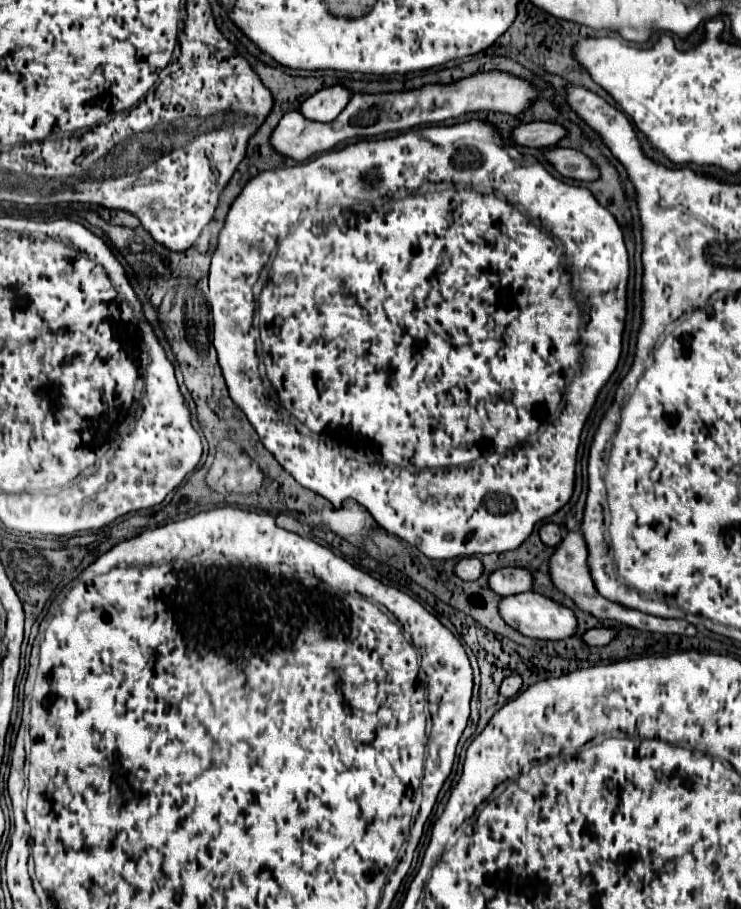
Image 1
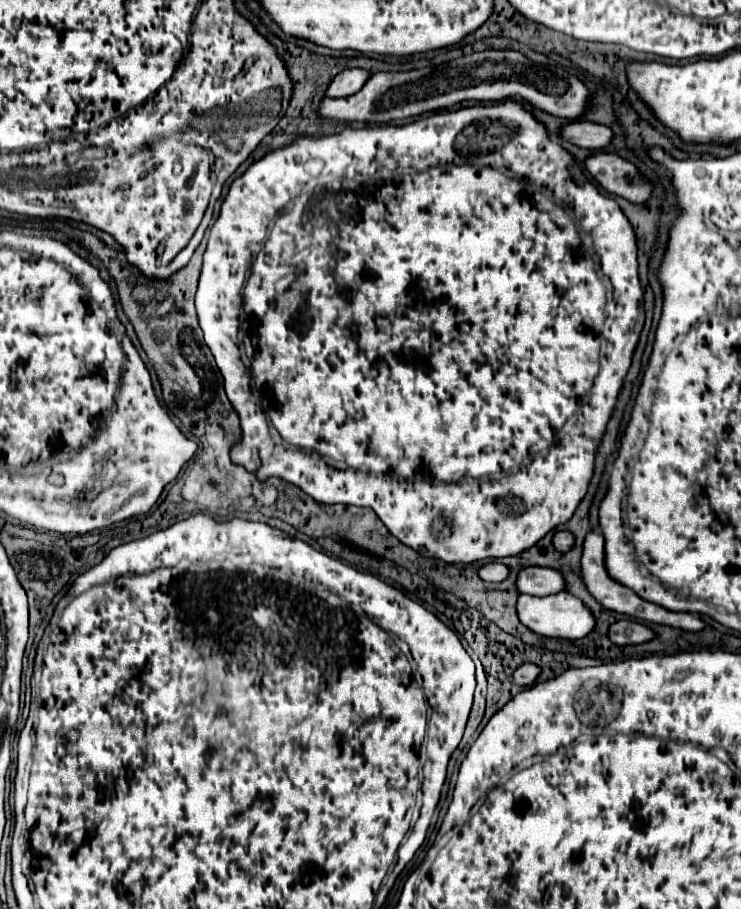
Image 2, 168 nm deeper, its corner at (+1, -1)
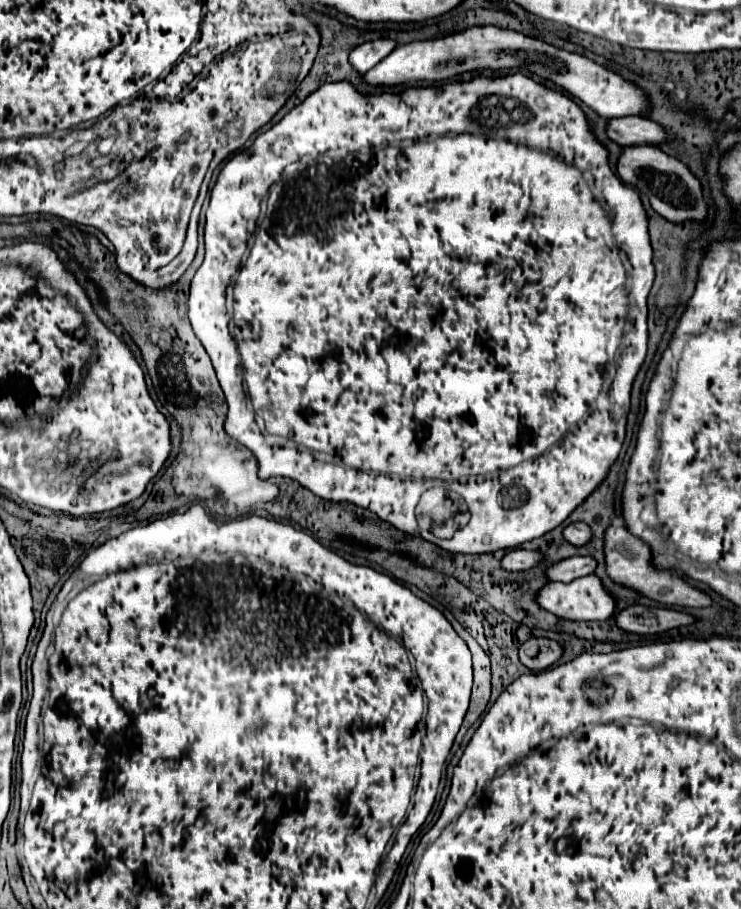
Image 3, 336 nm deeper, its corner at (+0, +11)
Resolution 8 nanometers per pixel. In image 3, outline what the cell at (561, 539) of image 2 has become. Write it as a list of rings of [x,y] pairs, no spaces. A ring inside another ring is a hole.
[[[570,523],[566,529],[564,529],[564,539],[570,541],[572,545],[586,545],[590,541],[592,533],[590,533],[590,527],[586,523]]]

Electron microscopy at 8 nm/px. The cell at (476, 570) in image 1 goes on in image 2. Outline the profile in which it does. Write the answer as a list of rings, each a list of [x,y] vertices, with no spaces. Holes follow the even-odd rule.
[[[497,561],[495,563],[487,563],[487,565],[483,565],[479,569],[479,577],[483,581],[495,581],[495,583],[505,581],[509,577],[509,567],[503,565],[503,563],[497,563]]]

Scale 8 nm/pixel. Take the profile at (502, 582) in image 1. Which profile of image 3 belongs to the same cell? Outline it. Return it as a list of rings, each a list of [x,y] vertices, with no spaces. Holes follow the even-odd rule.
[[[568,557],[562,559],[554,565],[550,565],[546,569],[546,577],[548,581],[562,581],[562,583],[570,583],[578,577],[590,575],[596,567],[596,561],[592,557]]]

